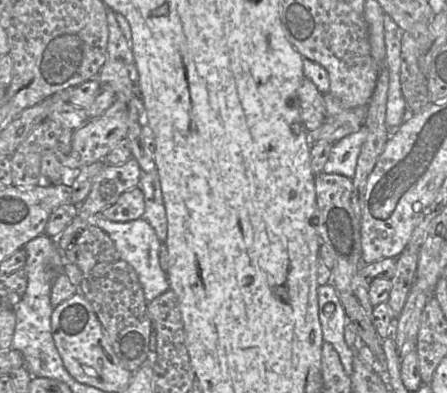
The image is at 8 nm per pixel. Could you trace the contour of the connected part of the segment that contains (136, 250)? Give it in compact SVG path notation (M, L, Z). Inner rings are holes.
M97 214L92 219L88 219L89 224L96 225L107 233L121 259L135 270L148 303L170 289L167 273L162 269L159 261L162 243L148 221L140 218L128 222L114 222L105 219L102 214Z

